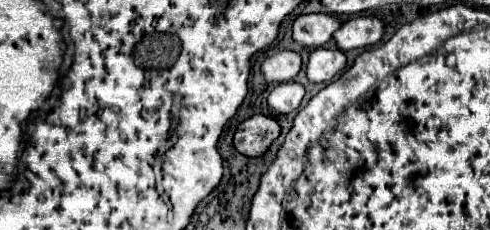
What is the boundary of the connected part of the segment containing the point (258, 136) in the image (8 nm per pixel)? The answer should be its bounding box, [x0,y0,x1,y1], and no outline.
[232,114,280,156]

